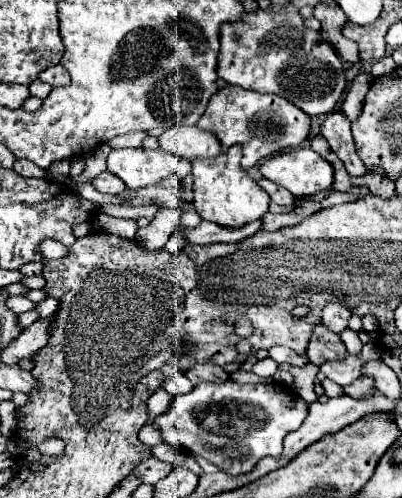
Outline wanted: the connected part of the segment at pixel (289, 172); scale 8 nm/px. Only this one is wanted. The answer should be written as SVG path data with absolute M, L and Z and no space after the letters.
M297 147L289 153L267 159L259 171L269 181L285 187L295 197L327 191L333 185L333 171L311 147Z

